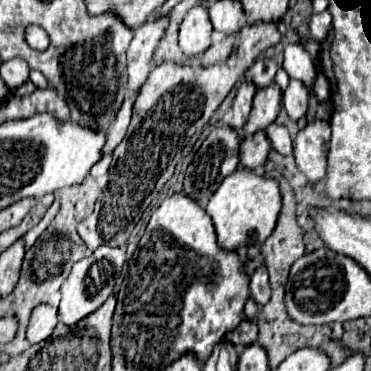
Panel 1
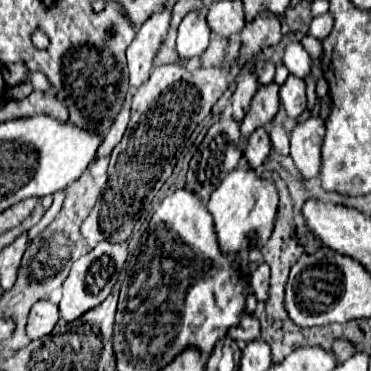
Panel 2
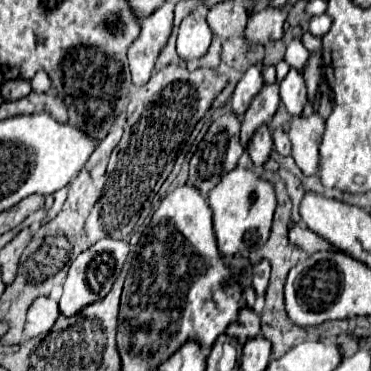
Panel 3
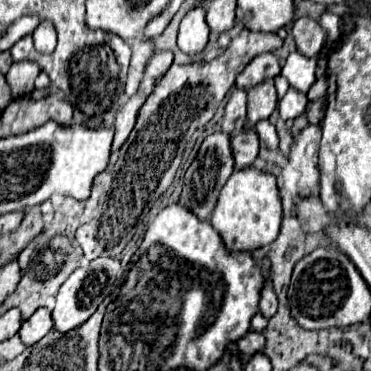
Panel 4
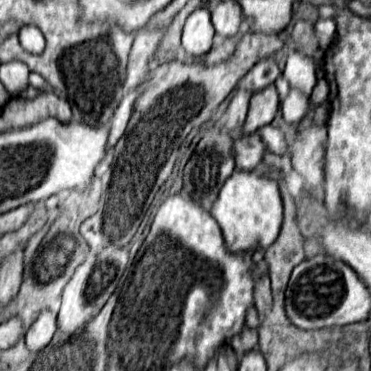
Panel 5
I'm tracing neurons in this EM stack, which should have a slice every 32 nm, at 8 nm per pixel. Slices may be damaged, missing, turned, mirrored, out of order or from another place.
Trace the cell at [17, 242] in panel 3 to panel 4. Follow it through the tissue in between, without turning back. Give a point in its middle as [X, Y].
[0, 287]

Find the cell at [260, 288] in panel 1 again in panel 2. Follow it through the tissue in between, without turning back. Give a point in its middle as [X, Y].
[260, 280]

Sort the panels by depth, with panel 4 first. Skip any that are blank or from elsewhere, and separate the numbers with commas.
4, 5, 1, 2, 3

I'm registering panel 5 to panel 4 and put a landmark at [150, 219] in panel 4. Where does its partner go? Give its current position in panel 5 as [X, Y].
[153, 211]

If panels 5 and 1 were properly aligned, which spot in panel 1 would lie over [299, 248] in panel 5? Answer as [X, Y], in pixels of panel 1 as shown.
[299, 241]

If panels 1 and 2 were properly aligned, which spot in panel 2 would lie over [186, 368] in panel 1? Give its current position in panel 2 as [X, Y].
[187, 369]

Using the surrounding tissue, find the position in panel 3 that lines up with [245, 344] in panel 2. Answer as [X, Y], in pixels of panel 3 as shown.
[245, 344]

